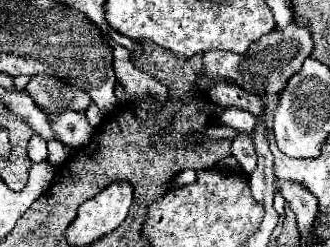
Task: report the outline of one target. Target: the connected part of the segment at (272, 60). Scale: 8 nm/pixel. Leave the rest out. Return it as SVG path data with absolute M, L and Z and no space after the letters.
M292 20L284 30L274 28L268 36L262 36L258 42L254 42L254 46L250 46L250 50L246 50L246 54L230 54L222 50L206 52L202 56L204 74L198 80L198 88L208 92L218 80L226 80L234 82L250 94L280 94L286 88L288 80L302 68L302 62L312 54L312 48L314 42L308 26Z

